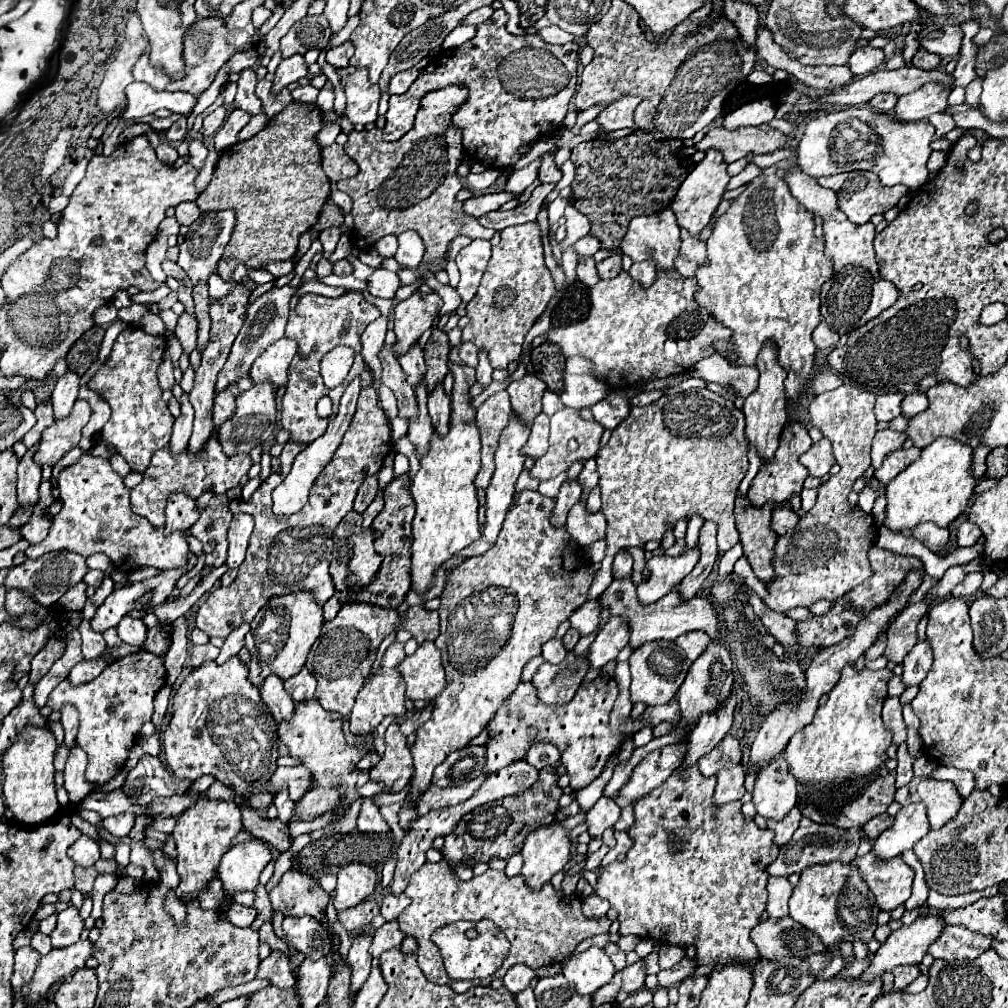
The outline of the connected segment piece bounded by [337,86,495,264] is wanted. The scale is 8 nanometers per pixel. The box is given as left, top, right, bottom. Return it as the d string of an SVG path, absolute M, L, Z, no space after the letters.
M447 86L443 90L429 92L421 100L421 108L415 116L413 128L403 138L399 138L395 142L385 142L381 138L379 128L363 130L363 132L353 130L349 134L349 140L343 148L345 148L347 156L357 162L359 174L349 178L349 180L339 180L337 188L353 198L351 214L355 220L355 228L351 230L349 236L351 236L351 242L355 248L369 250L369 248L373 248L373 244L379 238L383 238L387 234L401 234L405 230L415 230L423 238L425 245L422 263L439 264L445 256L447 244L459 234L469 236L469 238L485 238L485 240L493 238L495 230L483 228L473 216L465 214L461 208L461 202L455 200L457 192L463 188L455 170L457 170L457 166L465 154L463 154L463 146L461 146L461 132L451 124L451 114L465 100L467 100L467 90L463 86Z

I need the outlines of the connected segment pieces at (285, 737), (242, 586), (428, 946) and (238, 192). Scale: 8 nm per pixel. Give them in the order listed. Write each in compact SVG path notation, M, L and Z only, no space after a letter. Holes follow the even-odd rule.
M309 700L295 706L295 714L289 722L279 724L279 730L277 730L279 740L289 748L289 756L297 758L305 768L309 768L313 778L313 786L305 792L301 800L295 802L297 820L311 818L311 810L317 810L317 806L321 804L321 796L343 796L343 804L339 804L335 812L349 812L347 794L359 796L359 788L369 780L367 770L357 768L357 762L365 756L365 752L345 744L345 736L341 732L339 720L341 716L323 710L317 700ZM339 790L349 790L349 792L339 792Z
M367 386L361 390L361 396L359 396L359 406L357 406L357 412L351 420L351 428L345 432L343 436L343 442L341 446L337 448L337 452L333 454L333 460L325 466L325 470L317 476L313 488L311 488L311 494L309 494L309 502L297 512L297 514L291 514L291 516L277 516L271 512L271 490L274 490L287 476L295 456L303 450L305 446L303 444L293 444L293 442L287 442L279 460L281 461L281 472L271 473L270 476L253 492L251 500L245 502L245 500L233 500L230 502L229 509L233 514L247 513L251 514L255 518L255 528L253 528L253 534L251 534L251 540L249 540L249 548L247 548L247 558L243 560L243 564L239 566L239 574L235 578L235 582L227 588L217 588L209 594L209 598L199 606L197 610L197 618L195 618L195 626L199 630L203 630L207 636L217 636L217 638L227 638L239 624L249 624L255 614L273 598L273 596L285 596L287 592L297 592L297 588L303 588L303 592L311 592L315 594L315 600L319 600L319 604L323 606L333 594L335 594L335 584L331 580L331 574L329 574L329 564L333 560L333 552L335 552L335 546L333 546L333 530L337 528L337 524L341 522L341 518L353 510L353 500L355 500L355 494L359 490L359 484L363 484L363 480L375 472L379 472L379 468L383 466L383 458L385 454L389 454L391 450L391 430L389 430L389 420L383 412L383 408L379 406L379 396L377 396L377 390L375 386Z
M445 860L431 864L425 862L413 876L411 882L405 890L405 894L411 898L409 908L403 910L403 914L397 918L399 928L407 934L413 936L419 944L417 956L419 956L419 968L427 976L427 980L441 984L441 972L437 970L439 966L439 956L435 954L435 944L431 940L431 934L447 924L453 924L457 920L481 920L483 916L493 918L493 922L505 932L511 950L501 966L499 972L495 972L489 978L477 980L477 982L458 980L452 981L451 988L456 993L464 993L475 984L489 986L495 978L503 978L505 972L521 962L527 964L529 968L537 970L547 964L561 962L567 954L575 950L579 942L585 938L593 938L597 934L607 934L609 932L609 918L599 918L591 920L581 914L581 898L577 896L565 896L557 892L549 882L539 890L531 892L529 886L523 882L523 876L517 874L509 878L505 872L499 870L487 870L481 876L473 876L467 882L461 882L451 868L447 866Z
M291 102L283 112L279 112L277 116L273 116L273 120L259 132L259 134L255 134L253 138L249 138L249 140L245 140L245 142L237 142L237 144L233 144L233 146L229 146L229 148L225 148L223 150L223 154L221 154L221 158L219 158L219 162L217 162L217 166L215 166L215 172L213 172L213 178L211 178L211 182L209 182L209 186L199 194L199 198L195 200L197 202L197 206L201 208L201 210L233 210L235 212L235 228L233 228L233 234L231 234L231 240L229 240L229 244L225 246L225 252L223 252L223 256L221 256L221 260L219 260L219 264L217 264L217 274L223 278L223 280L231 280L231 274L233 274L233 270L237 268L237 264L245 264L247 268L253 268L253 270L257 270L257 268L261 268L261 266L265 266L265 264L269 264L269 262L279 262L279 260L291 260L293 256L295 256L295 252L297 252L297 242L299 242L299 236L303 234L303 232L307 232L315 222L317 222L317 216L319 216L319 212L321 212L321 206L325 204L325 200L329 198L329 180L327 180L327 176L325 176L325 172L323 172L323 168L321 168L321 146L315 142L315 134L321 130L321 110L315 106L315 104L299 104L299 102Z

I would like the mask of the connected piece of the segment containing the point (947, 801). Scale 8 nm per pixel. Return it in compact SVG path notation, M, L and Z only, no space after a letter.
M919 776L913 778L909 784L897 788L895 802L899 802L901 806L923 802L927 806L927 818L931 828L941 828L957 814L963 798L959 796L953 782L935 780L931 776Z

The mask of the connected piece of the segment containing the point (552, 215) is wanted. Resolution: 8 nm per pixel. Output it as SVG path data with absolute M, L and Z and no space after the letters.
M555 198L555 200L549 204L547 212L549 212L549 222L551 222L551 224L555 224L555 222L563 216L563 210L565 210L567 204L569 204L569 202L567 202L565 198Z

